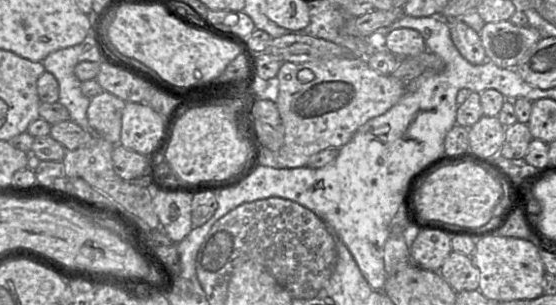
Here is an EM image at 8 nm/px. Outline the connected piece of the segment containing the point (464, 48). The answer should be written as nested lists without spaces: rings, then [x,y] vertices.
[[[461,19],[447,21],[451,39],[460,54],[473,65],[486,62],[487,56],[480,39],[480,33],[467,26]]]

